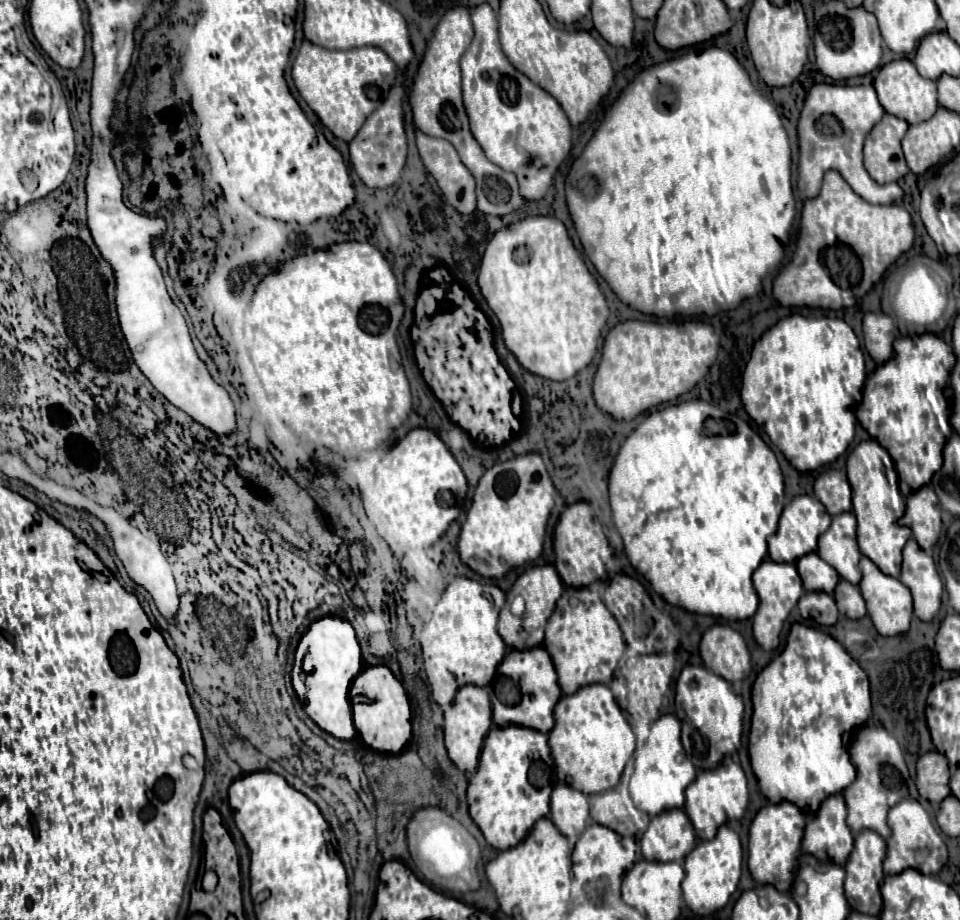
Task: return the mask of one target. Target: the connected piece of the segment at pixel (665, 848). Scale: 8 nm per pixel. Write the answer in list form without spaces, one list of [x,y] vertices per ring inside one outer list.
[[[684,810],[654,816],[640,838],[640,852],[650,862],[682,862],[696,846],[696,832]]]

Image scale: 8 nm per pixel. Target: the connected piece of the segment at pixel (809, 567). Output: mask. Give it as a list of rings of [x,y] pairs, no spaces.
[[[806,554],[796,562],[796,568],[800,570],[800,578],[804,582],[804,588],[808,592],[826,592],[832,594],[836,584],[840,582],[838,572],[826,564],[818,554]]]

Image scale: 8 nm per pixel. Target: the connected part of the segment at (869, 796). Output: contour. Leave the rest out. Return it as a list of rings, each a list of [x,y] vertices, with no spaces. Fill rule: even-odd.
[[[866,724],[858,730],[852,746],[850,746],[852,762],[856,766],[856,780],[852,786],[848,786],[842,796],[846,800],[848,808],[848,826],[852,834],[860,834],[862,830],[874,830],[884,840],[892,836],[892,830],[888,826],[888,810],[902,802],[908,796],[908,768],[904,762],[904,754],[896,738],[886,732],[884,728],[878,728],[874,724]]]

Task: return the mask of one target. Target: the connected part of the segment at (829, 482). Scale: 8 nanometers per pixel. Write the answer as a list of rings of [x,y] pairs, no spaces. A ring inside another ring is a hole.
[[[826,470],[814,482],[814,494],[830,516],[852,512],[852,490],[842,470]]]

